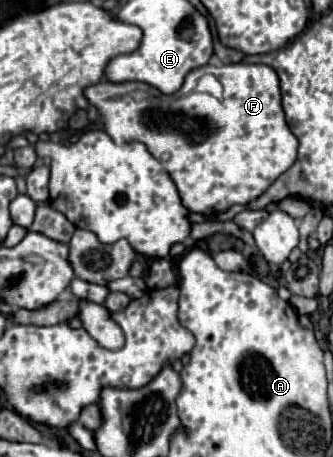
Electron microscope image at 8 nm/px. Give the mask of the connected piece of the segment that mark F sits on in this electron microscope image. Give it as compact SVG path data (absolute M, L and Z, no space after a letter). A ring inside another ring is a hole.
M232 63L232 65L204 65L188 73L184 87L176 91L174 95L164 95L158 93L158 89L146 85L146 83L110 83L106 79L90 85L84 89L84 97L90 105L94 105L102 117L104 117L104 127L106 133L112 137L114 143L132 143L140 141L148 147L148 151L162 163L166 173L170 173L172 181L178 187L182 205L190 213L220 213L226 211L228 207L236 203L250 203L258 199L286 169L292 167L296 161L296 151L298 151L298 139L292 135L286 119L284 119L284 109L282 109L282 99L280 99L280 81L276 71L270 65L246 65L246 63ZM202 75L214 75L222 83L222 101L214 99L210 95L194 93L194 83ZM184 105L218 105L216 111L212 111L206 119L198 119L202 123L202 129L196 129L196 121L190 119L186 121L184 115Z

